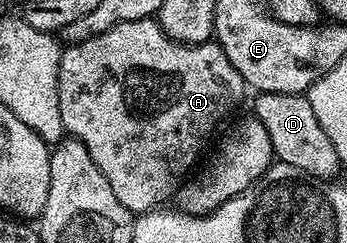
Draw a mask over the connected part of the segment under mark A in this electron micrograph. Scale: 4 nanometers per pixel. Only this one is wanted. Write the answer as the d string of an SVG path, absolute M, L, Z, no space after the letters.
M157 18L141 19L140 21L124 21L96 37L88 37L88 41L69 44L62 52L60 69L58 70L58 109L57 118L62 118L62 127L67 136L81 141L88 149L92 161L96 161L96 169L104 173L108 185L112 185L112 193L120 200L124 209L141 213L150 211L153 207L161 205L165 199L173 200L176 192L182 184L187 182L188 176L195 170L194 162L202 151L202 146L214 135L214 130L233 113L242 99L242 94L247 94L248 88L245 81L236 73L236 65L228 61L228 53L216 41L204 43L173 43L167 35L162 32Z

